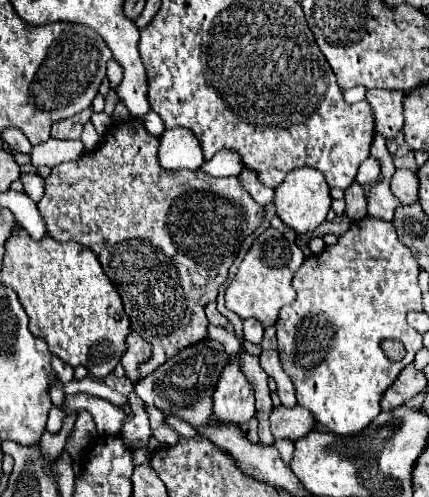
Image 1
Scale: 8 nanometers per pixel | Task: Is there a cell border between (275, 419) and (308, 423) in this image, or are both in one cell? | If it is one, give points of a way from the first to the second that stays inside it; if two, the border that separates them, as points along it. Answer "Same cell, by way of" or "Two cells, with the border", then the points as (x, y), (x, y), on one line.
Same cell, by way of (291, 414)

